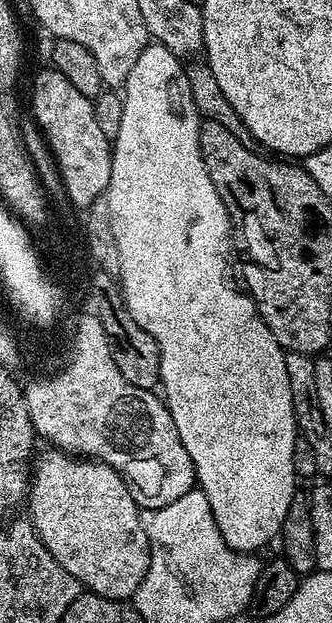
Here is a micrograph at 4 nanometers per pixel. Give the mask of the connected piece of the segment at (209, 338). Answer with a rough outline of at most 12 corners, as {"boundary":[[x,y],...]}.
{"boundary":[[182,59],[123,87],[119,289],[223,540],[299,490],[286,351],[225,275]]}

